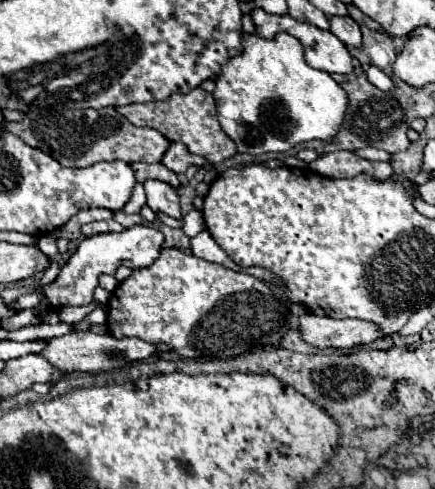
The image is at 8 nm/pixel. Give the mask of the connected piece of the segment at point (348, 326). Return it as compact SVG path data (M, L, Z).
M299 315L297 329L301 339L319 349L337 347L337 349L351 349L357 345L367 345L381 335L375 323L365 323L361 319L331 319L331 317L317 317L317 315Z

